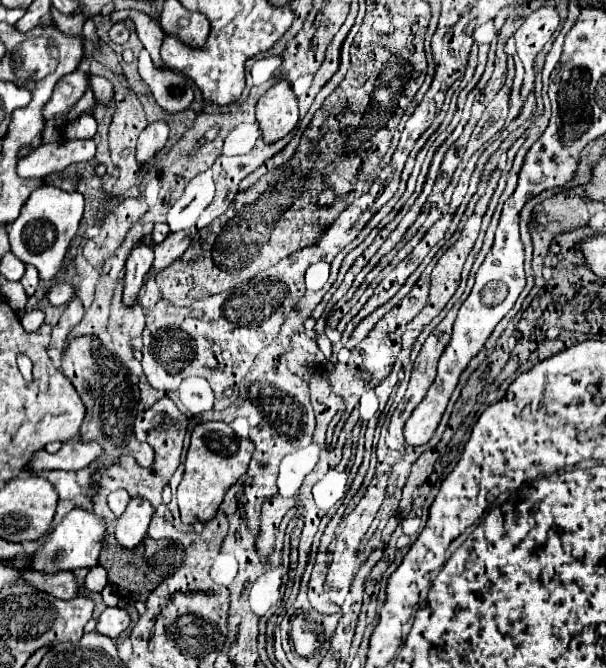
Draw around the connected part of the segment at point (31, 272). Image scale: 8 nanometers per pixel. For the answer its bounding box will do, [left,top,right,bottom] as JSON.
[21,264,39,296]

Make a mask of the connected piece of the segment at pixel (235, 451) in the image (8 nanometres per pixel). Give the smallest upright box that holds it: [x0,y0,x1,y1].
[177,422,255,524]

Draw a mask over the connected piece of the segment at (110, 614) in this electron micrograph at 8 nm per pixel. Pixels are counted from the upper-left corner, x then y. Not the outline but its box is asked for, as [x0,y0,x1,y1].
[97,608,129,638]

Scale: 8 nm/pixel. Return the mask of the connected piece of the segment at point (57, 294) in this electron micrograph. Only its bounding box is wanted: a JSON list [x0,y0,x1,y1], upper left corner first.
[47,284,73,306]

